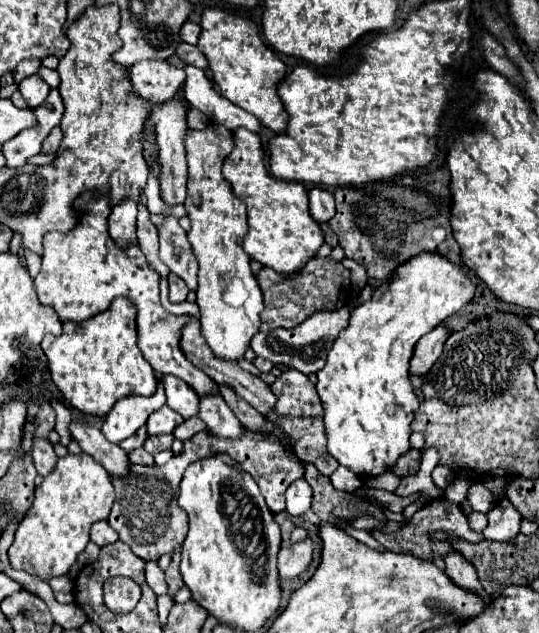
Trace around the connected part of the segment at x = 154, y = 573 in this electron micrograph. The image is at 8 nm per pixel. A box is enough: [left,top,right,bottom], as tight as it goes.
[145,562,167,596]

